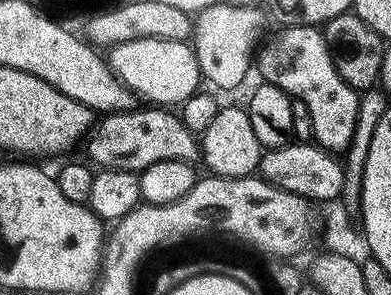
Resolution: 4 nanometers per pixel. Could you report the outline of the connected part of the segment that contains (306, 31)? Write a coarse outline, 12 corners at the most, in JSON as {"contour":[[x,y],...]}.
{"contour":[[288,25],[254,59],[259,78],[302,100],[312,139],[353,146],[360,95],[323,30]]}

